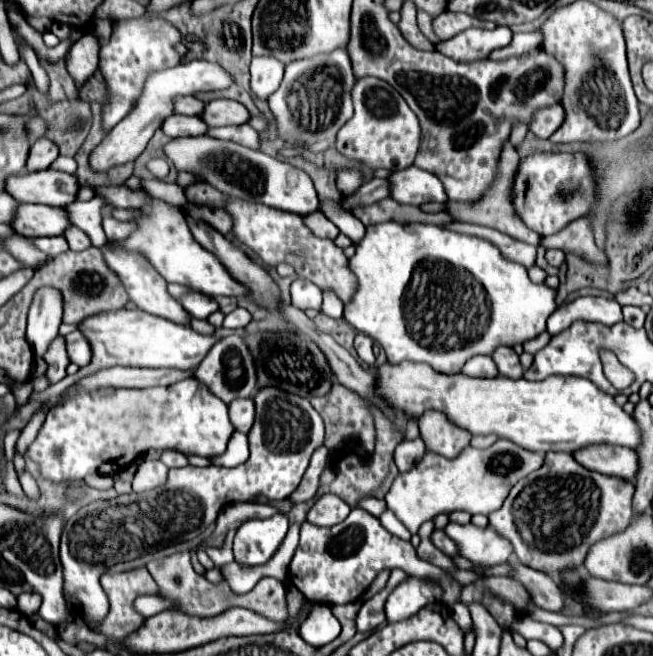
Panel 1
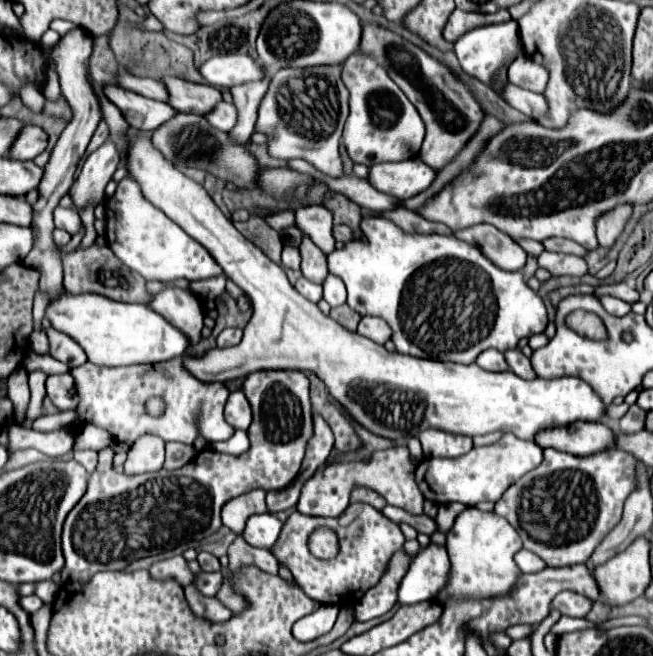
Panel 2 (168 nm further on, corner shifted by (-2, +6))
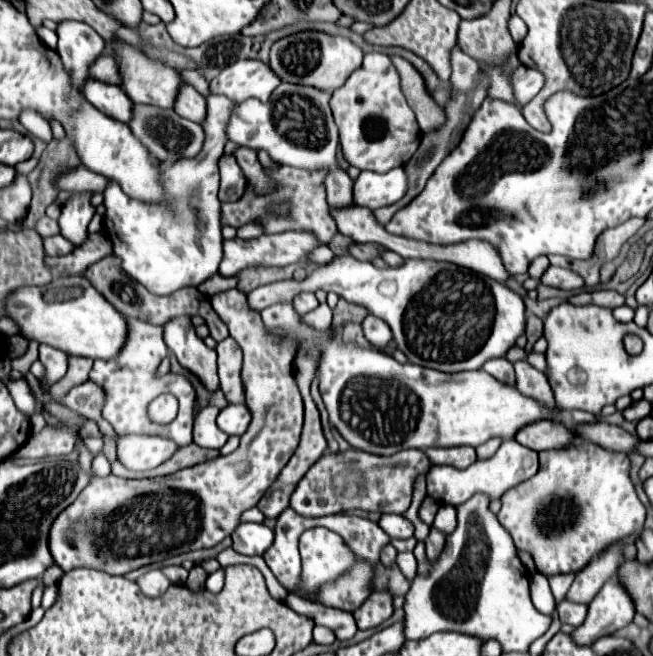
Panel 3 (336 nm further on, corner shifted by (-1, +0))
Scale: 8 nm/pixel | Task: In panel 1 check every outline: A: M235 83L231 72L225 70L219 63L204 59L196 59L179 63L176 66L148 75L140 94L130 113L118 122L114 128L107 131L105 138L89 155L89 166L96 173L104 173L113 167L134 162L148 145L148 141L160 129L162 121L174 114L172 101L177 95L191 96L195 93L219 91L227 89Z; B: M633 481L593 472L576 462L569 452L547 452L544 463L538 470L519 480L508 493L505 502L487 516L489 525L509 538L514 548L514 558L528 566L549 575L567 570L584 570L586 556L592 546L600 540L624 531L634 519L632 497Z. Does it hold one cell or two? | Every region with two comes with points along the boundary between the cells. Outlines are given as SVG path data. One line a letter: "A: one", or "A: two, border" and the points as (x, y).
A: one
B: one

